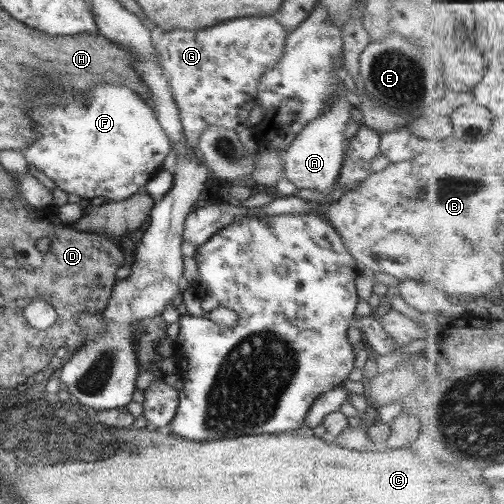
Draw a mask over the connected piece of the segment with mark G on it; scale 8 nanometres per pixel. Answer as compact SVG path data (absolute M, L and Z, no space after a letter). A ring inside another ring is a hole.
M271 16L259 18L235 18L211 28L203 28L199 32L185 32L185 30L171 30L161 34L155 42L157 64L168 79L169 91L179 115L182 134L186 140L187 153L195 156L198 136L210 126L235 130L243 124L249 111L256 105L257 85L266 71L273 70L281 59L286 40L285 30L281 24Z

